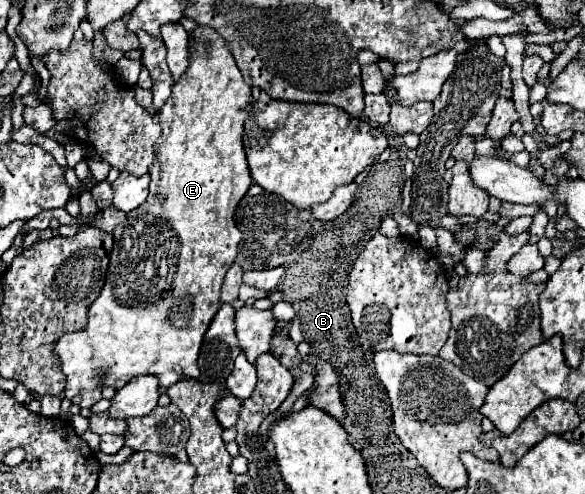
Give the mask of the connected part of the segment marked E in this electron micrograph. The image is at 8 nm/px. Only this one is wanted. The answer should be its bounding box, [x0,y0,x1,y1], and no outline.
[55,27,253,399]

